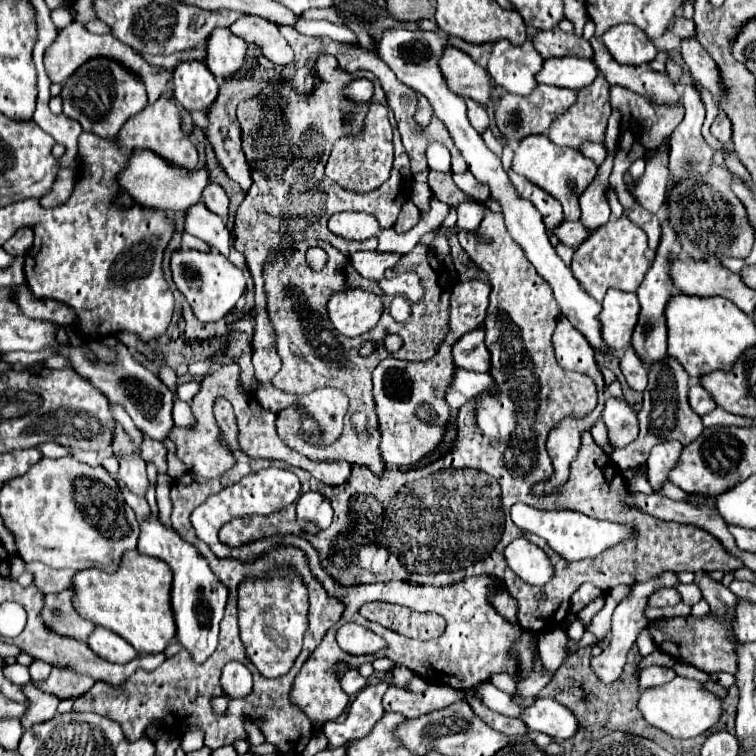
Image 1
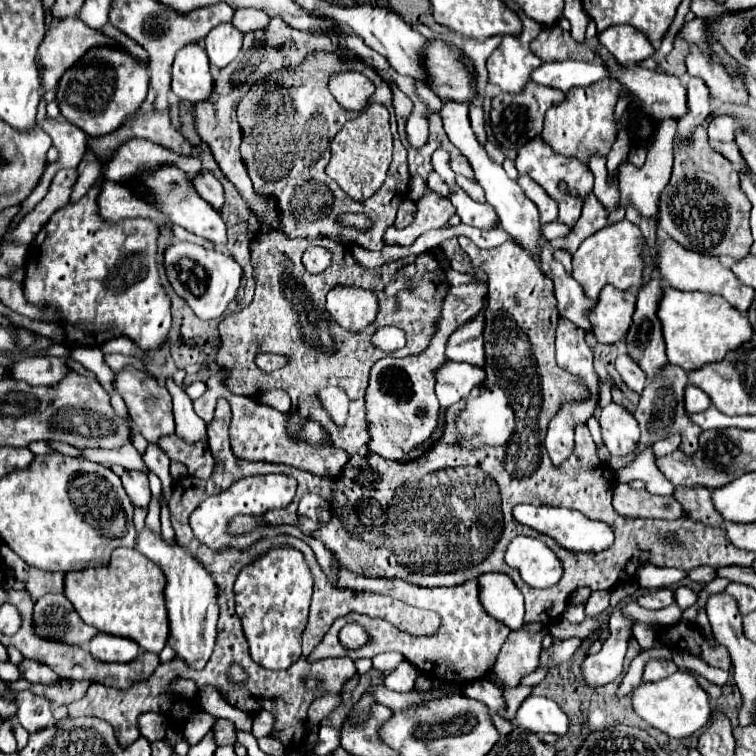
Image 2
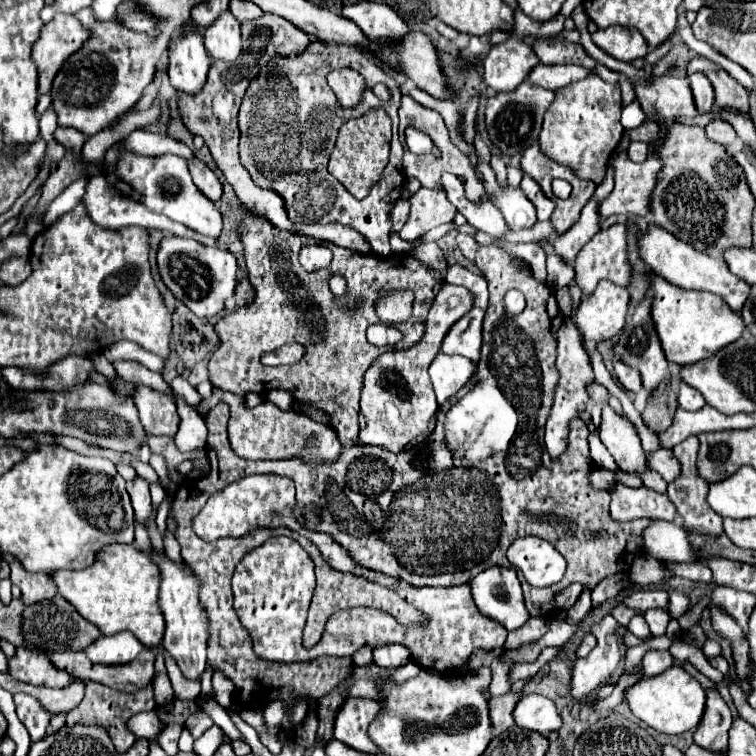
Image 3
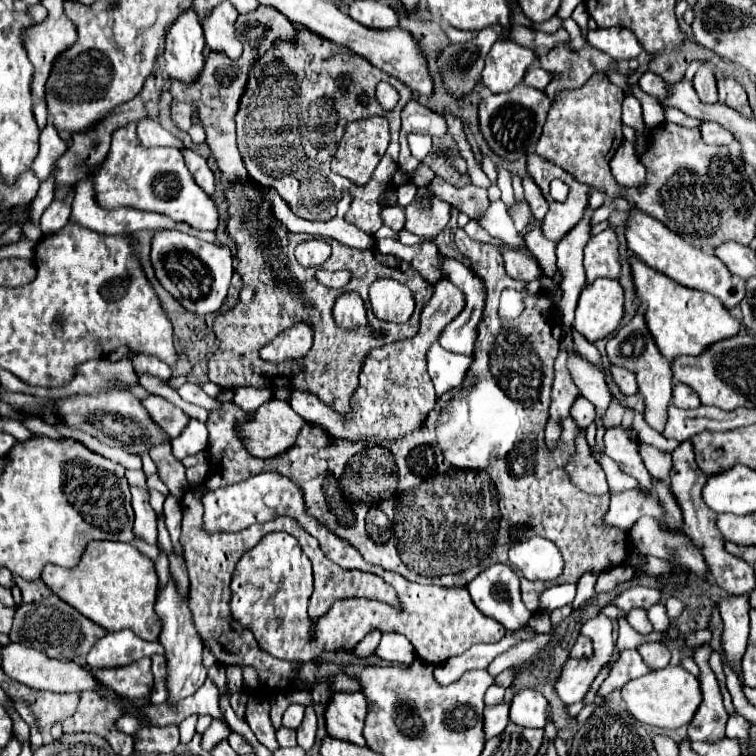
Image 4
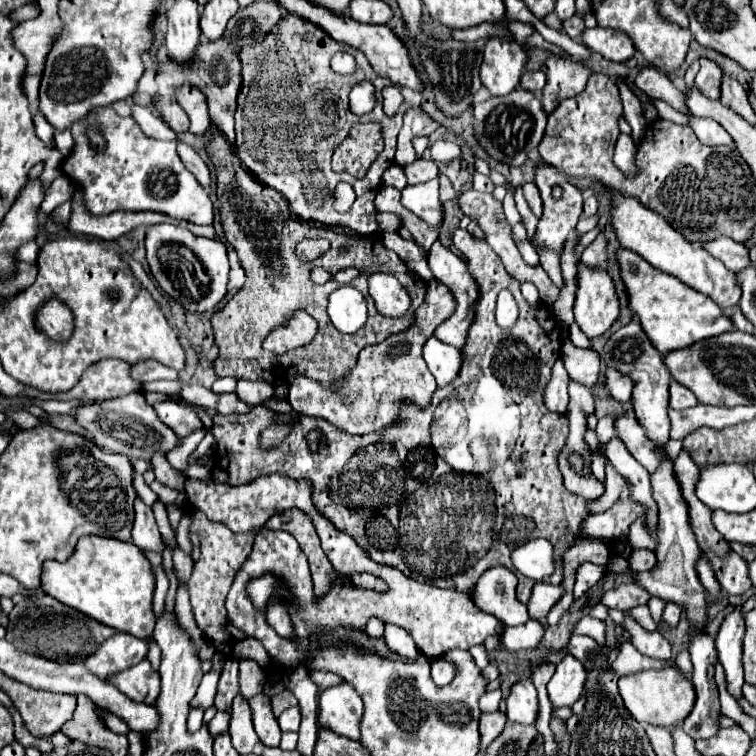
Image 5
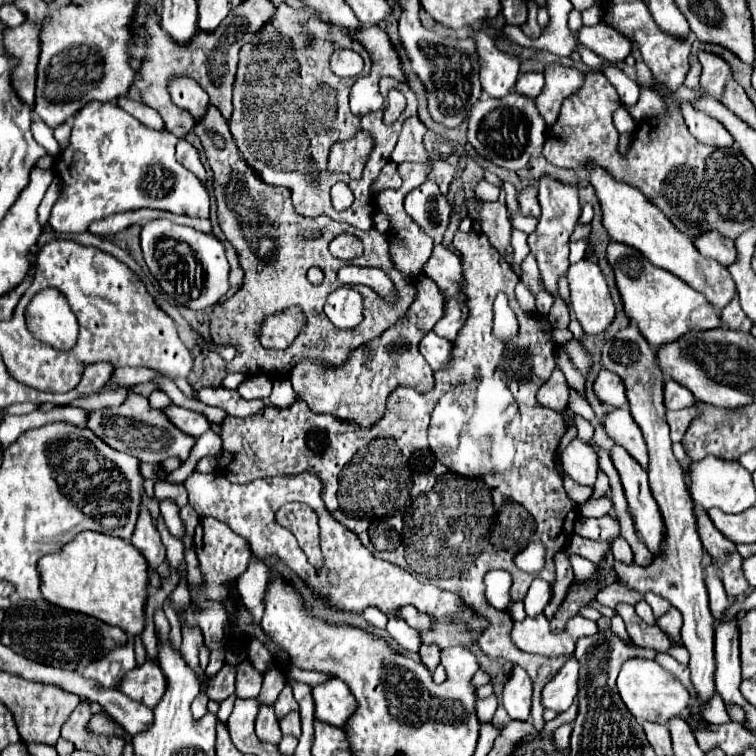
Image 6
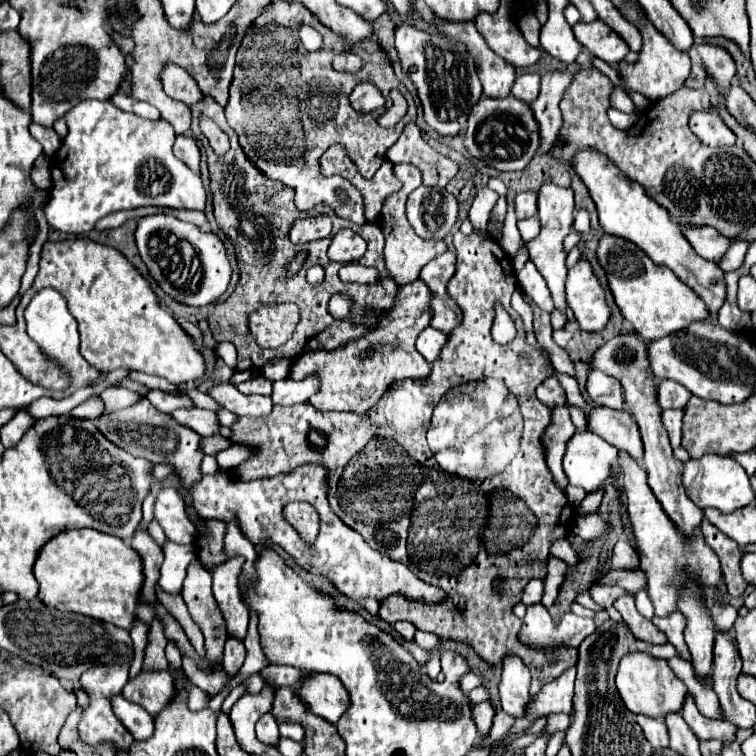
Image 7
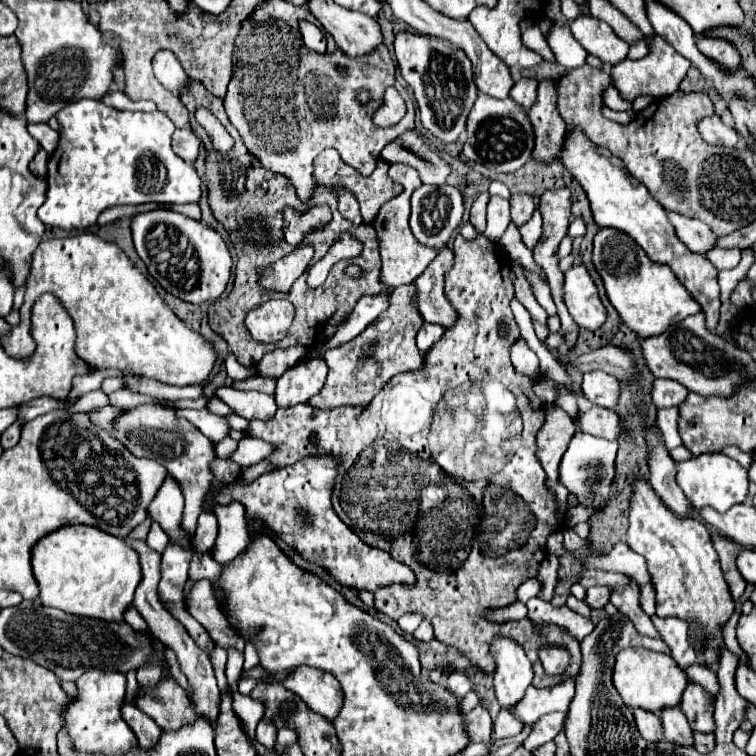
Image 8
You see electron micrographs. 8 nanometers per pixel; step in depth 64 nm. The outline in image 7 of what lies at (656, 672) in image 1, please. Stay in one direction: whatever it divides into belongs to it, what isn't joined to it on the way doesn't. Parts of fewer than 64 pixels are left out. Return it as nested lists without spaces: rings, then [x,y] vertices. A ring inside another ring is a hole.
[[[626,596],[626,598],[620,598],[614,608],[622,614],[624,622],[628,624],[630,632],[634,638],[642,640],[642,642],[648,642],[648,644],[666,644],[668,638],[666,634],[662,634],[650,620],[646,620],[634,606],[634,596]]]

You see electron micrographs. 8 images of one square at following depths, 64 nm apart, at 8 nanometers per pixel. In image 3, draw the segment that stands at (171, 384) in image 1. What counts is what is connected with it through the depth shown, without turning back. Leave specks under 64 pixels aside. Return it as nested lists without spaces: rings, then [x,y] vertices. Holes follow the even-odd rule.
[[[172,390],[172,394],[174,394],[174,404],[176,404],[178,416],[180,416],[180,426],[178,426],[178,432],[174,436],[178,450],[190,452],[196,448],[204,448],[204,444],[206,444],[206,422],[204,422],[204,418],[194,410],[194,406],[190,406],[174,390]]]

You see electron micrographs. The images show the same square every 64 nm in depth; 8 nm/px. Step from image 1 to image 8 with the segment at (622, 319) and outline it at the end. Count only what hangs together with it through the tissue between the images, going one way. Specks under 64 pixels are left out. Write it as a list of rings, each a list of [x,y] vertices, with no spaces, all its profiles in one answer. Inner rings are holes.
[[[572,266],[564,282],[564,302],[580,328],[598,330],[606,322],[606,308],[586,266]]]

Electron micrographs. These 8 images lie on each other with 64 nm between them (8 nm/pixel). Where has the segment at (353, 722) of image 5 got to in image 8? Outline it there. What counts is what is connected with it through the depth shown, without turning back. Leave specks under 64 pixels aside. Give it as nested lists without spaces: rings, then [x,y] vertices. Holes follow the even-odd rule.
[[[298,666],[282,684],[298,694],[306,702],[306,706],[310,706],[310,710],[324,716],[326,720],[334,720],[342,710],[342,686],[332,674],[324,670]]]

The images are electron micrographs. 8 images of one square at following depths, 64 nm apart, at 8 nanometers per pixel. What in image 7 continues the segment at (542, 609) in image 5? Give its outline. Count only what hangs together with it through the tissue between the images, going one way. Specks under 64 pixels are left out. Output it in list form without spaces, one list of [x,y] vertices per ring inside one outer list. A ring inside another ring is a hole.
[[[530,580],[526,590],[524,590],[524,596],[522,596],[522,602],[526,606],[532,606],[532,604],[540,604],[544,596],[544,582],[542,580]]]

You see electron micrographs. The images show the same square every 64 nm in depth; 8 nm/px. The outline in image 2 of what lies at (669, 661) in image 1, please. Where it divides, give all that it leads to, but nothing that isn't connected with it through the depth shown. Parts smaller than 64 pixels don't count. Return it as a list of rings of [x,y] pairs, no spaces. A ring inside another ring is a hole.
[[[666,647],[652,649],[647,652],[640,653],[640,655],[634,658],[627,673],[623,677],[620,687],[617,690],[617,697],[621,698],[626,694],[630,694],[634,688],[638,687],[641,683],[646,663],[650,659],[658,658],[672,660],[670,649]]]

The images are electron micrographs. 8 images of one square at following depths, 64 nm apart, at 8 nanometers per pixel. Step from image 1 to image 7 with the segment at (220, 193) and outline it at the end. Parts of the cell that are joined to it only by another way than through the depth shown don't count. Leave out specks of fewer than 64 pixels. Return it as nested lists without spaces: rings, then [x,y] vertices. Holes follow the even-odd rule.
[[[176,136],[174,154],[196,174],[200,174],[200,150],[196,146],[196,140],[190,136]]]

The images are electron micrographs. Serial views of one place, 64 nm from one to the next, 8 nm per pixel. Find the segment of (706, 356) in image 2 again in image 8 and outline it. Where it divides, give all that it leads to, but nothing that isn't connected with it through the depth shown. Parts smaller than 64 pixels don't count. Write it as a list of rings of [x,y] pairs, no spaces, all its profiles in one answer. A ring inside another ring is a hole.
[[[600,228],[594,238],[592,262],[604,280],[608,300],[640,340],[664,334],[672,324],[702,310],[674,272],[666,264],[652,262],[628,234],[624,236],[614,228]]]

